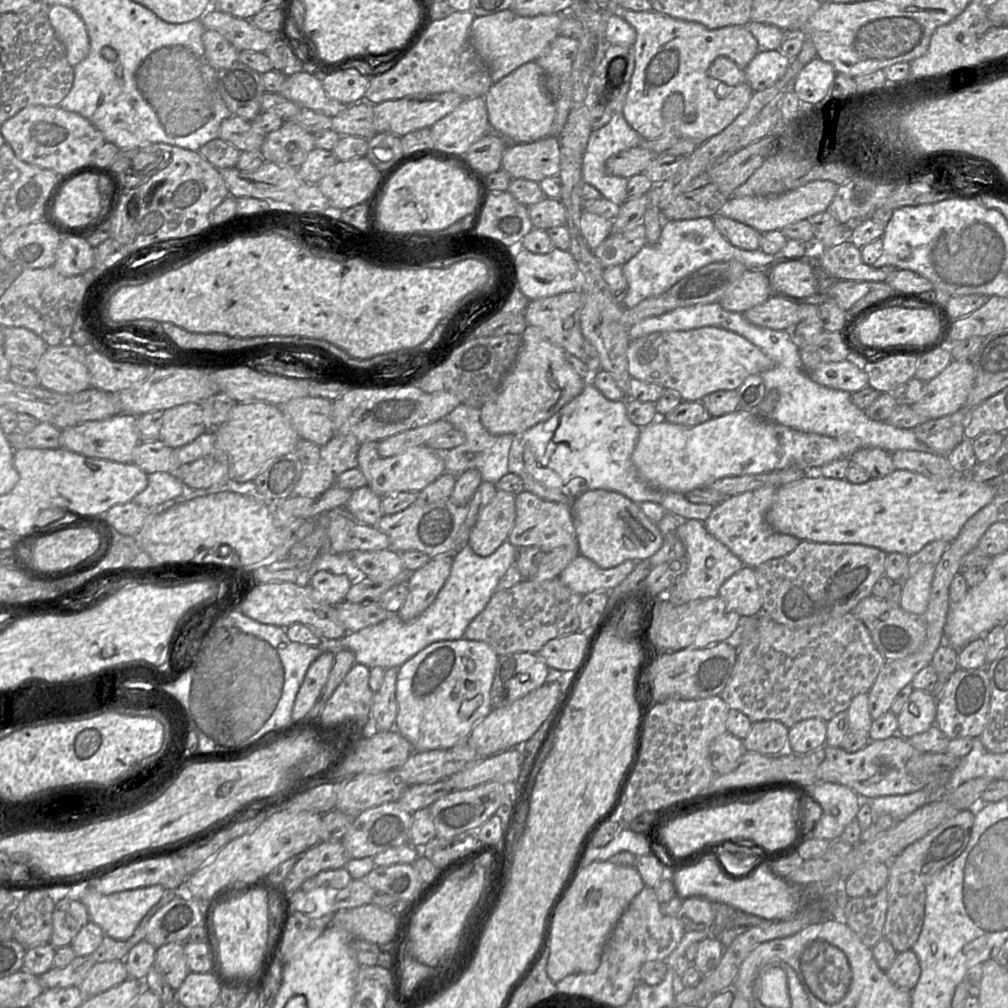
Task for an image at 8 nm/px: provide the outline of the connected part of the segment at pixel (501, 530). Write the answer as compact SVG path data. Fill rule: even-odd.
M497 490L470 530L467 544L477 555L488 557L507 541L515 520L515 496Z

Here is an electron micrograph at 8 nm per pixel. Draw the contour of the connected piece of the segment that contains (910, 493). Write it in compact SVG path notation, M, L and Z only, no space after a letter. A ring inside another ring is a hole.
M896 469L883 478L871 478L865 483L853 484L846 479L826 478L807 472L801 479L778 488L765 518L776 531L792 535L800 541L861 544L879 548L887 554L898 552L911 556L933 541L952 542L965 523L994 499L997 488L957 473L950 478L930 478L916 472Z

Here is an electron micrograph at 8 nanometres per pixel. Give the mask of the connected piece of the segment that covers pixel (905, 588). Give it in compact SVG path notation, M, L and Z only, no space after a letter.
M925 565L923 568L902 582L900 607L905 611L923 616L927 610L935 565Z

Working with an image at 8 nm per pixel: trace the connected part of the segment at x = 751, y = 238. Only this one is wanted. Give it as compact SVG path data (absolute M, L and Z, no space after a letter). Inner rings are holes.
M720 214L713 216L712 219L718 231L732 245L744 250L760 249L761 232Z

